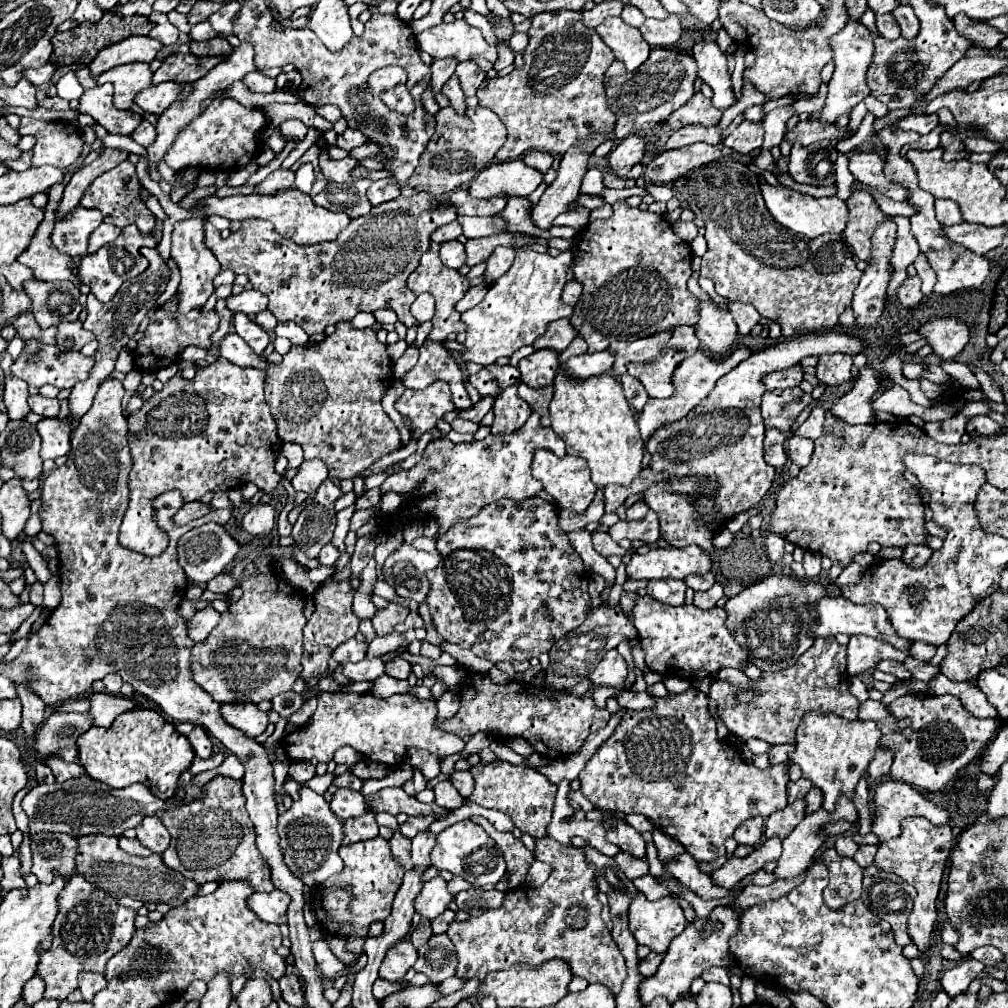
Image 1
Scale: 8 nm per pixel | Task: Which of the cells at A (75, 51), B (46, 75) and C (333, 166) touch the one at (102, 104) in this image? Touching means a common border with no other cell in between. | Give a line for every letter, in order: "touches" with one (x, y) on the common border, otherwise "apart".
A: apart
B: apart
C: apart

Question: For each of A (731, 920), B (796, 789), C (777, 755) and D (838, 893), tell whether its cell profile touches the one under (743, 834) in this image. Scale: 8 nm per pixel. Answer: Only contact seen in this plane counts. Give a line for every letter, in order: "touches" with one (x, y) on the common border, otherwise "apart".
A: apart
B: apart
C: apart
D: apart

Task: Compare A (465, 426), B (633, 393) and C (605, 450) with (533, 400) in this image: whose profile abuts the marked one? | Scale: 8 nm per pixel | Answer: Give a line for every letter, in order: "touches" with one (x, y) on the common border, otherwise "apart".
A: apart
B: apart
C: touches (549, 405)

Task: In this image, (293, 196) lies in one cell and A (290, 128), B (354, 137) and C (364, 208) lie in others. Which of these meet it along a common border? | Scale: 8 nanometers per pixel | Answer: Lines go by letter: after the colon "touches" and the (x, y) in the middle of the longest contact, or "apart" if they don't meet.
A: apart
B: apart
C: touches (330, 210)

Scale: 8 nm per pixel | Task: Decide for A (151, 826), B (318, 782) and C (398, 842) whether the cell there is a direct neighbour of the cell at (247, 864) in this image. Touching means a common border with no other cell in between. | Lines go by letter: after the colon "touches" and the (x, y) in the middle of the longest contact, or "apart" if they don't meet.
A: touches (167, 830)
B: apart
C: apart

